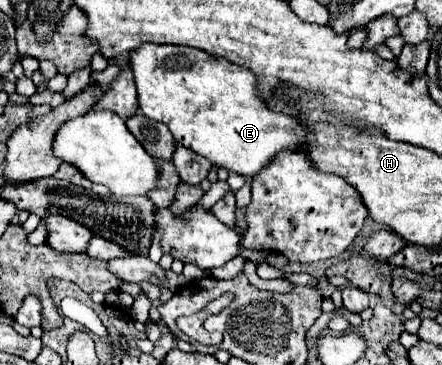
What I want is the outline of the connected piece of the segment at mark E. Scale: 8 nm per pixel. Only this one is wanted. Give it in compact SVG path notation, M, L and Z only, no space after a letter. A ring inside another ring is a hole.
M141 44L129 52L137 86L139 112L167 124L177 144L207 158L213 166L255 176L279 150L299 148L299 124L293 116L273 112L257 96L255 74L229 60L215 60L195 48Z

